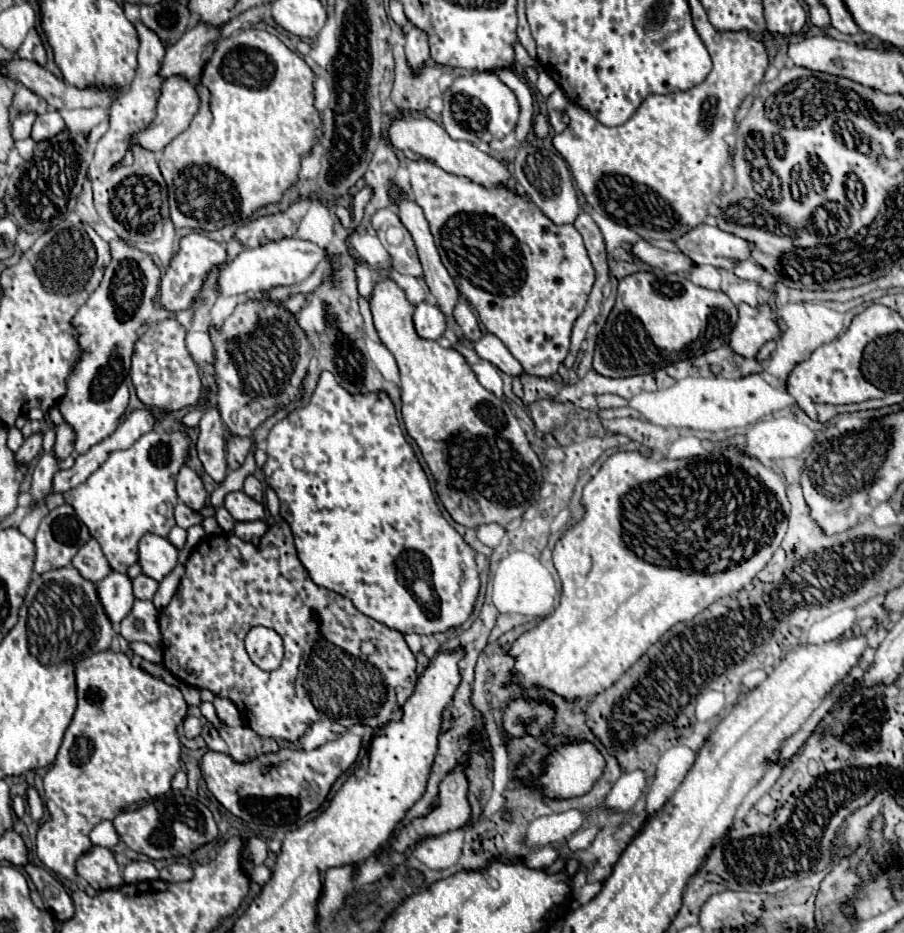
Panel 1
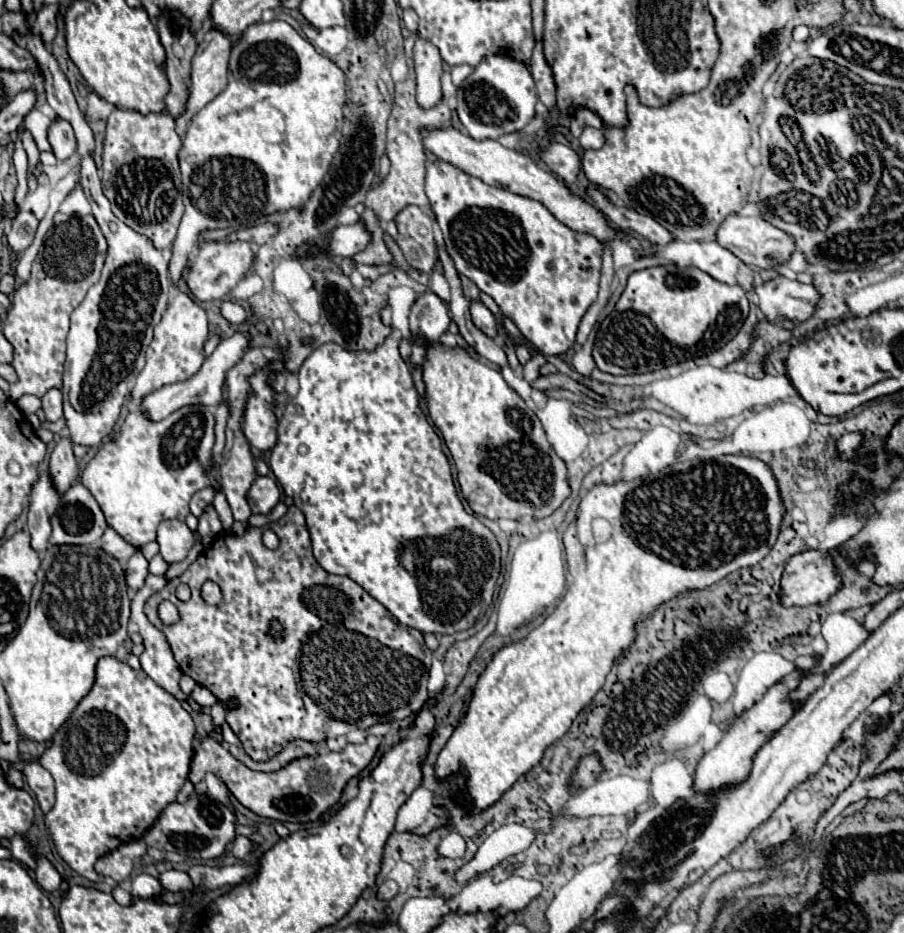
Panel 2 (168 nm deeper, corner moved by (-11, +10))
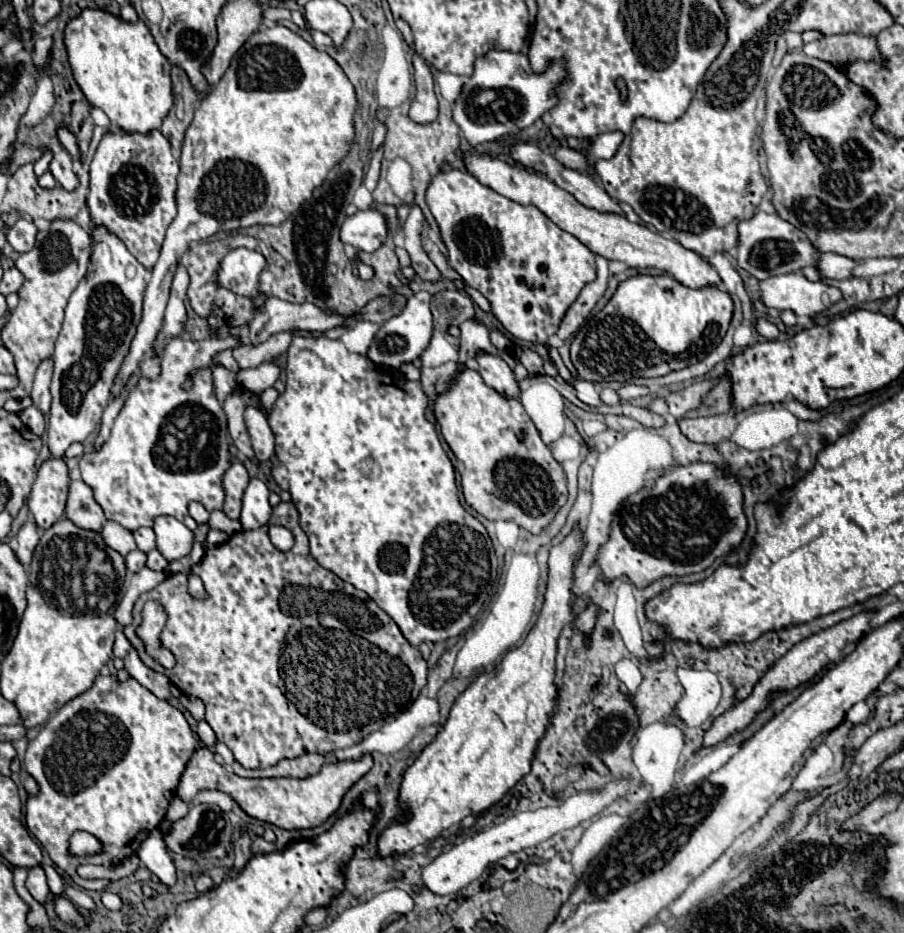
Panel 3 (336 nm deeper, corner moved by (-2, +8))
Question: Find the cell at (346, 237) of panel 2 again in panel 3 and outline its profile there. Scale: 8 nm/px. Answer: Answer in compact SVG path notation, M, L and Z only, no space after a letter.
M366 210L366 212L356 212L354 216L346 216L346 220L340 228L340 240L342 240L342 244L352 246L354 250L374 252L386 240L386 220L376 210Z

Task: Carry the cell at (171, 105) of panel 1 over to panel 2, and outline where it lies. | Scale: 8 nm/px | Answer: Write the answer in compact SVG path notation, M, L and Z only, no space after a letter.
M205 24L201 34L199 34L199 46L197 46L197 54L193 58L193 72L191 72L191 78L193 78L193 84L191 84L191 92L189 92L189 100L187 100L187 108L185 108L185 114L181 118L177 118L177 132L183 134L187 130L187 124L189 120L205 106L209 104L219 92L225 90L227 86L227 70L229 70L229 52L233 48L233 38L229 38L227 34L219 32L219 28L211 26L211 24Z

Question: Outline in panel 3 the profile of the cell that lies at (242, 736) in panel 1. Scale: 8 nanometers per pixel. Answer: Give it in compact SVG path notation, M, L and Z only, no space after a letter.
M302 754L296 758L284 758L280 760L276 766L264 768L264 770L246 770L242 768L238 762L232 764L234 774L238 776L246 776L246 778L266 778L266 776L292 776L292 778L306 778L310 774L316 774L322 764L324 764L324 756L320 754Z

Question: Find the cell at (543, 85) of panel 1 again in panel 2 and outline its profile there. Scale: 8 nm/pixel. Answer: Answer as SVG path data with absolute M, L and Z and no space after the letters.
M585 128L581 138L579 138L581 146L585 150L599 150L605 144L605 134L603 130L595 130L595 128Z

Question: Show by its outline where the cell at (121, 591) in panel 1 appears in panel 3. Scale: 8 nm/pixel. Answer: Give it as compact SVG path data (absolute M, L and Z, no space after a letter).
M134 550L134 552L130 552L126 558L124 558L124 562L126 562L126 568L128 568L128 572L138 572L138 570L142 570L144 568L144 564L146 564L146 554L142 554L140 550Z

